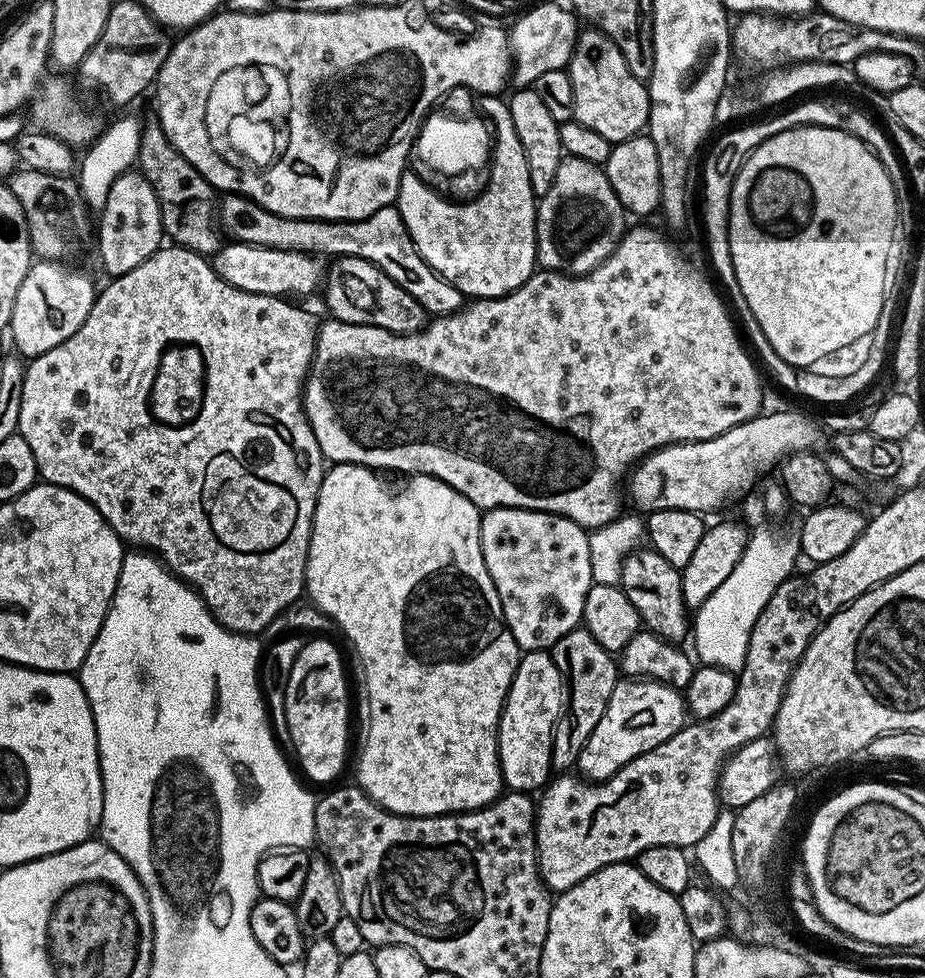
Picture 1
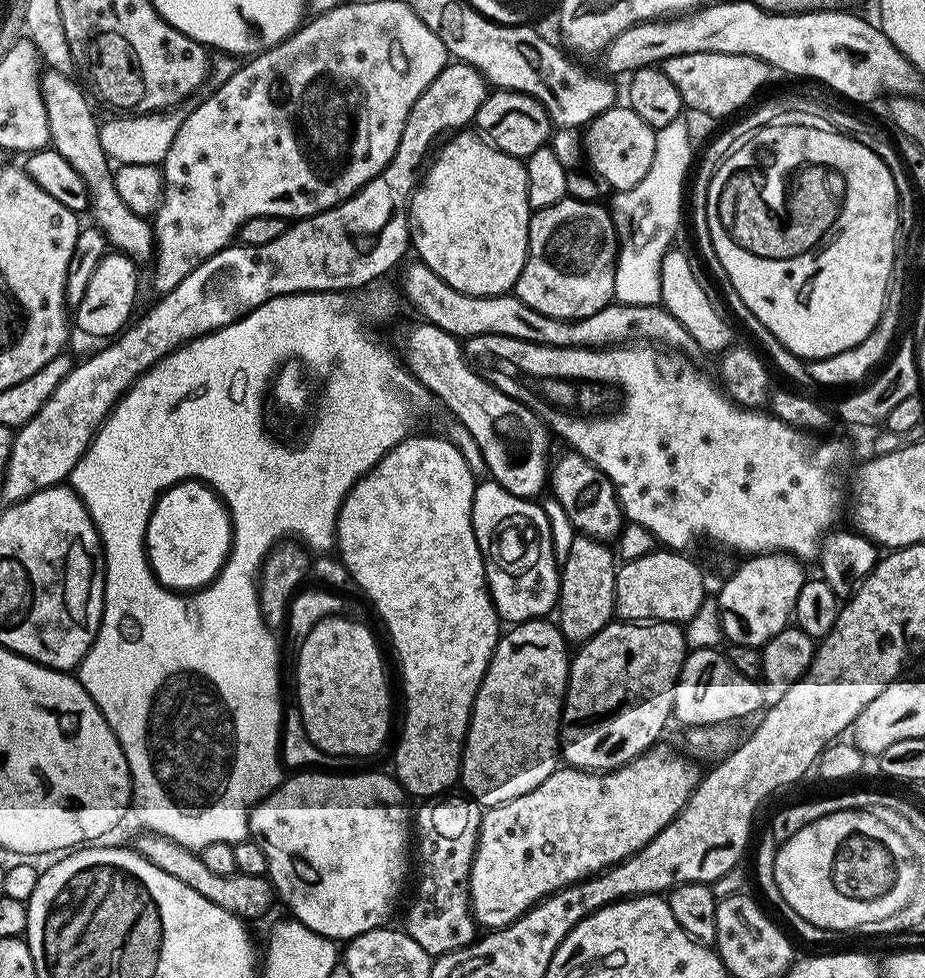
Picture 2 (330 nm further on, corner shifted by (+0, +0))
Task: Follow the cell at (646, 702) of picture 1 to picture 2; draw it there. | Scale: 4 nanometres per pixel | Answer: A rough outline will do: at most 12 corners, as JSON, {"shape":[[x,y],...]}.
{"shape":[[723,651],[684,657],[672,715],[688,728],[765,707],[765,685]]}

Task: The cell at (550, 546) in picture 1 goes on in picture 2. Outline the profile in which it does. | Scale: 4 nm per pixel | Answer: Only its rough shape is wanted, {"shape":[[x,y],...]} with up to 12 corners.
{"shape":[[479,481],[472,525],[501,621],[557,607],[543,507]]}

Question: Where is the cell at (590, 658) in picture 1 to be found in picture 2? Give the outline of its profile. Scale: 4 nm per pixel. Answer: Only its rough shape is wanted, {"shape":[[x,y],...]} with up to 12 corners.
{"shape":[[579,534],[560,564],[558,627],[569,645],[616,616],[618,560]]}

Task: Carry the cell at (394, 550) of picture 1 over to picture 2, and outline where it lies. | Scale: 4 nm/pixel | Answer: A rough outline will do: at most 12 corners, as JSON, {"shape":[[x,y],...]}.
{"shape":[[451,439],[346,494],[338,559],[404,671],[394,775],[459,781],[502,635]]}

